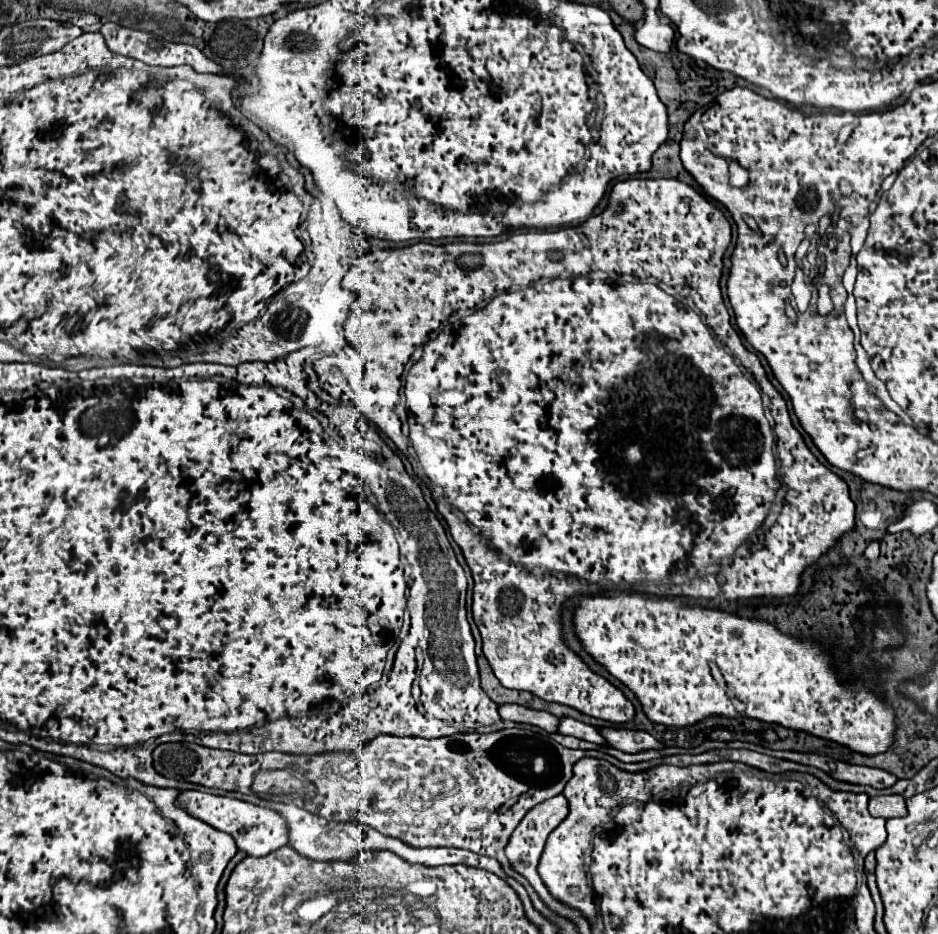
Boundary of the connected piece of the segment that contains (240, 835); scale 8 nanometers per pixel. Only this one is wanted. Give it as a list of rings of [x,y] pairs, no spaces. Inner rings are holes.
[[[183,790],[177,796],[175,802],[189,816],[199,818],[199,820],[207,822],[209,826],[233,836],[233,840],[237,844],[237,850],[243,850],[247,856],[267,856],[267,854],[271,854],[277,848],[287,844],[285,822],[277,812],[273,812],[269,808],[261,808],[261,806],[241,802],[241,800],[235,800],[235,798],[205,794],[205,792],[199,792],[199,790]]]

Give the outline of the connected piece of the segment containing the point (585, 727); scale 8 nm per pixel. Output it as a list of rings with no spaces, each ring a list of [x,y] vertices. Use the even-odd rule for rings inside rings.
[[[559,718],[559,732],[581,738],[581,740],[587,740],[587,742],[593,742],[593,744],[605,744],[605,740],[597,732],[597,728],[593,728],[589,724],[583,724],[579,720],[573,720],[573,718]]]

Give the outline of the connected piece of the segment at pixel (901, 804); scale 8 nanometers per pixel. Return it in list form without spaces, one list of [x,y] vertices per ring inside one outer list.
[[[879,794],[869,800],[869,812],[873,816],[891,818],[891,816],[905,816],[907,802],[901,794]]]

